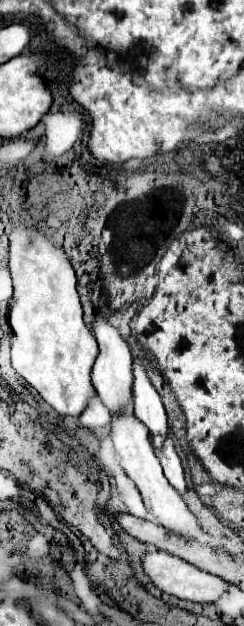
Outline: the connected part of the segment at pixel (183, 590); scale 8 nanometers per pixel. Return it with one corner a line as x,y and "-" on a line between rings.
152,549
150,553
146,553
142,557
142,565
144,565
146,575
150,575
152,583
158,589
162,589
164,593
174,595
178,599
186,599
186,601
194,601
194,603
214,603
228,591
228,583
224,579
210,575
206,571
200,571
198,567
186,563
184,559
164,553
164,551
158,551
158,549

